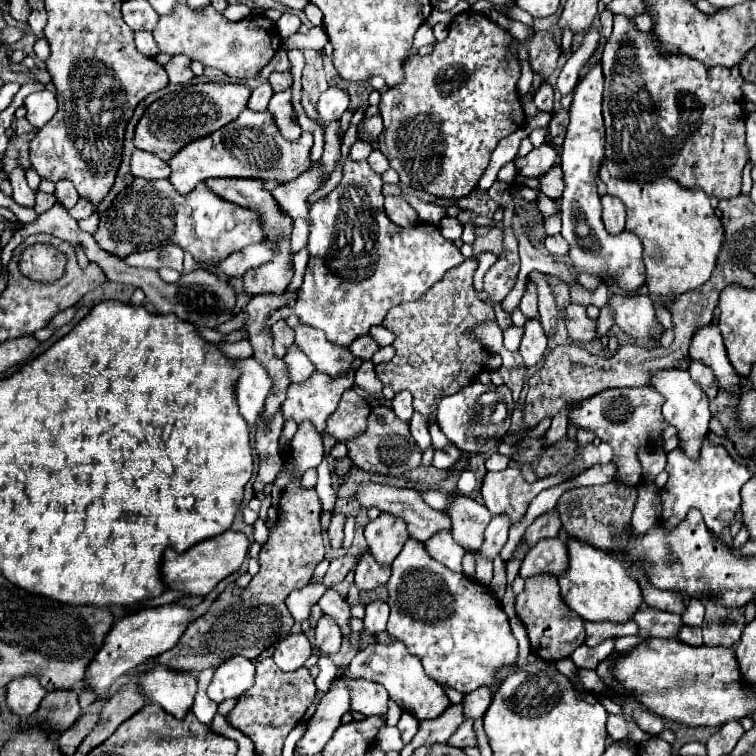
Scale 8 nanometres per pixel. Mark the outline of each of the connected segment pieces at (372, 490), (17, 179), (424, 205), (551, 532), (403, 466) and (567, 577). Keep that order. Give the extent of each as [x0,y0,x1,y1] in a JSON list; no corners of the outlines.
[[355,484,451,542],[9,166,35,208],[405,194,447,224],[517,510,561,552],[347,404,423,476],[557,540,643,624]]

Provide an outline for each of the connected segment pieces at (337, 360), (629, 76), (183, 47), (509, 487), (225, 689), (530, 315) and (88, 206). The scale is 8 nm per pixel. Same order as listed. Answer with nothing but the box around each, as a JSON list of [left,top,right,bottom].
[[293,324,353,376],[603,14,747,200],[153,2,281,78],[481,454,583,526],[207,656,255,702],[519,282,539,320],[69,198,93,220]]

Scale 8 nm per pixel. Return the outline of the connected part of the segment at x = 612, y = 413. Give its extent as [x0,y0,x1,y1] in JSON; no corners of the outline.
[569,388,665,486]

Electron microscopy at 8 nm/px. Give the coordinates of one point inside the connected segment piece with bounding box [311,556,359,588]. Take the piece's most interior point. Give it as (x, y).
(340, 567)

